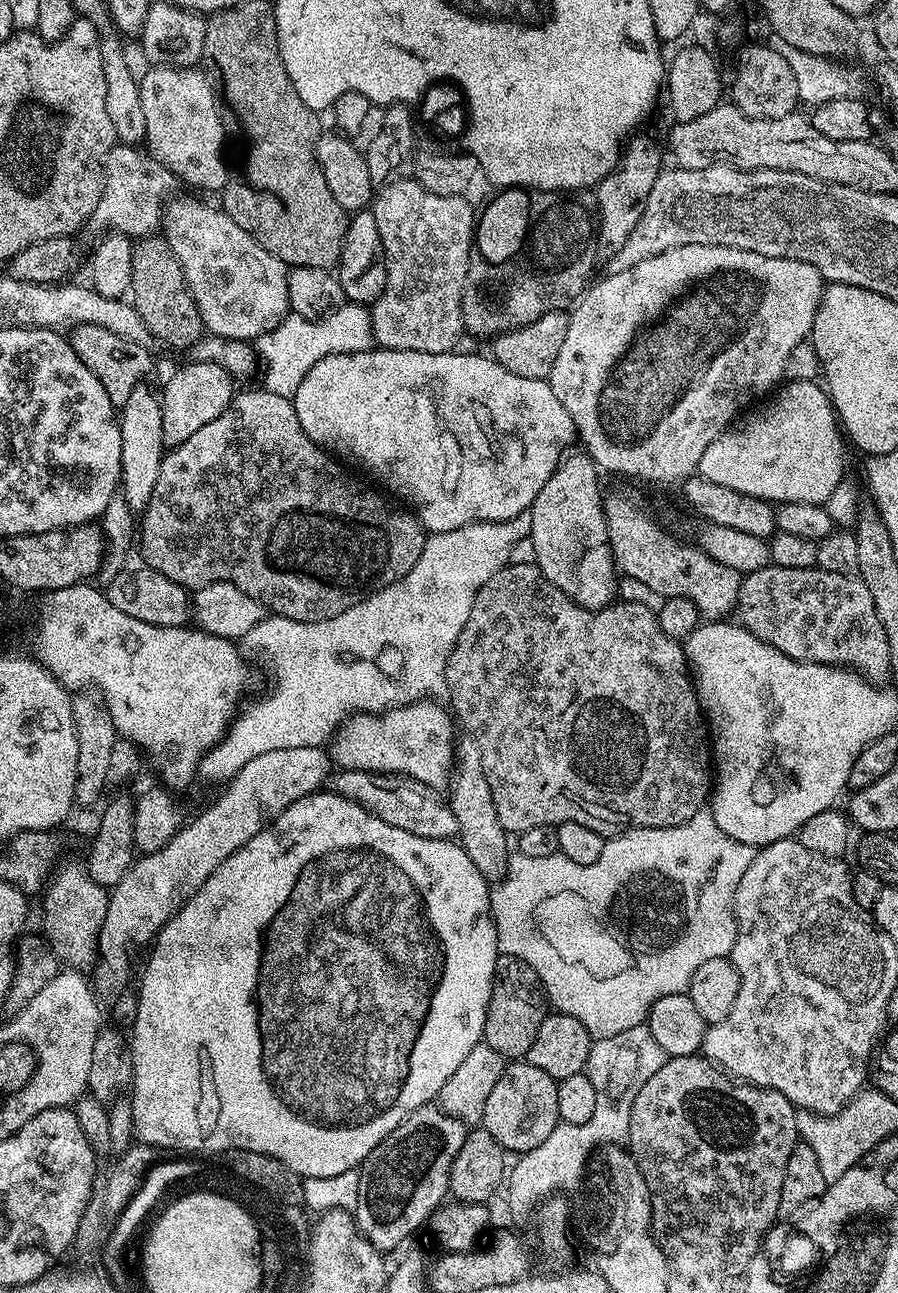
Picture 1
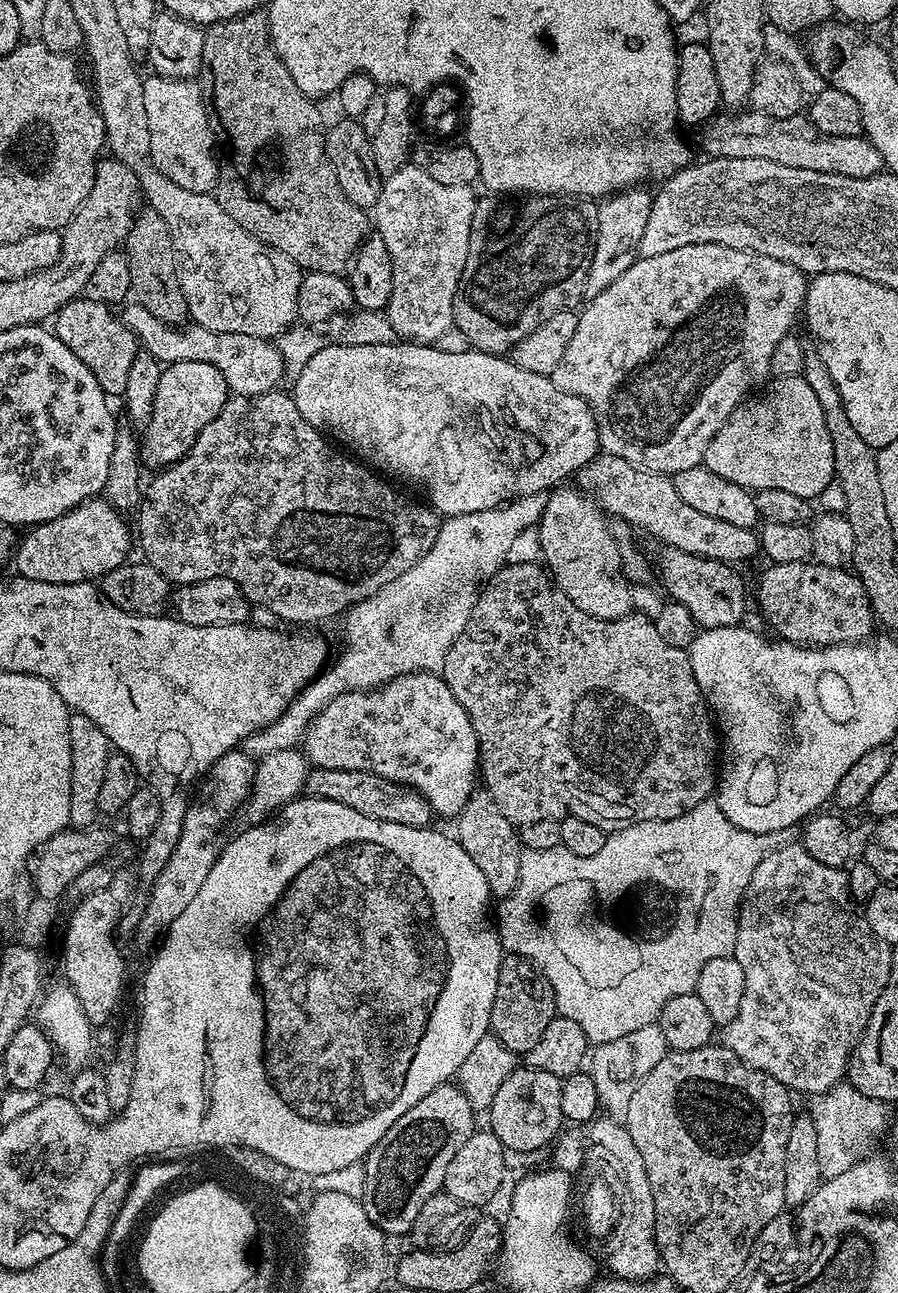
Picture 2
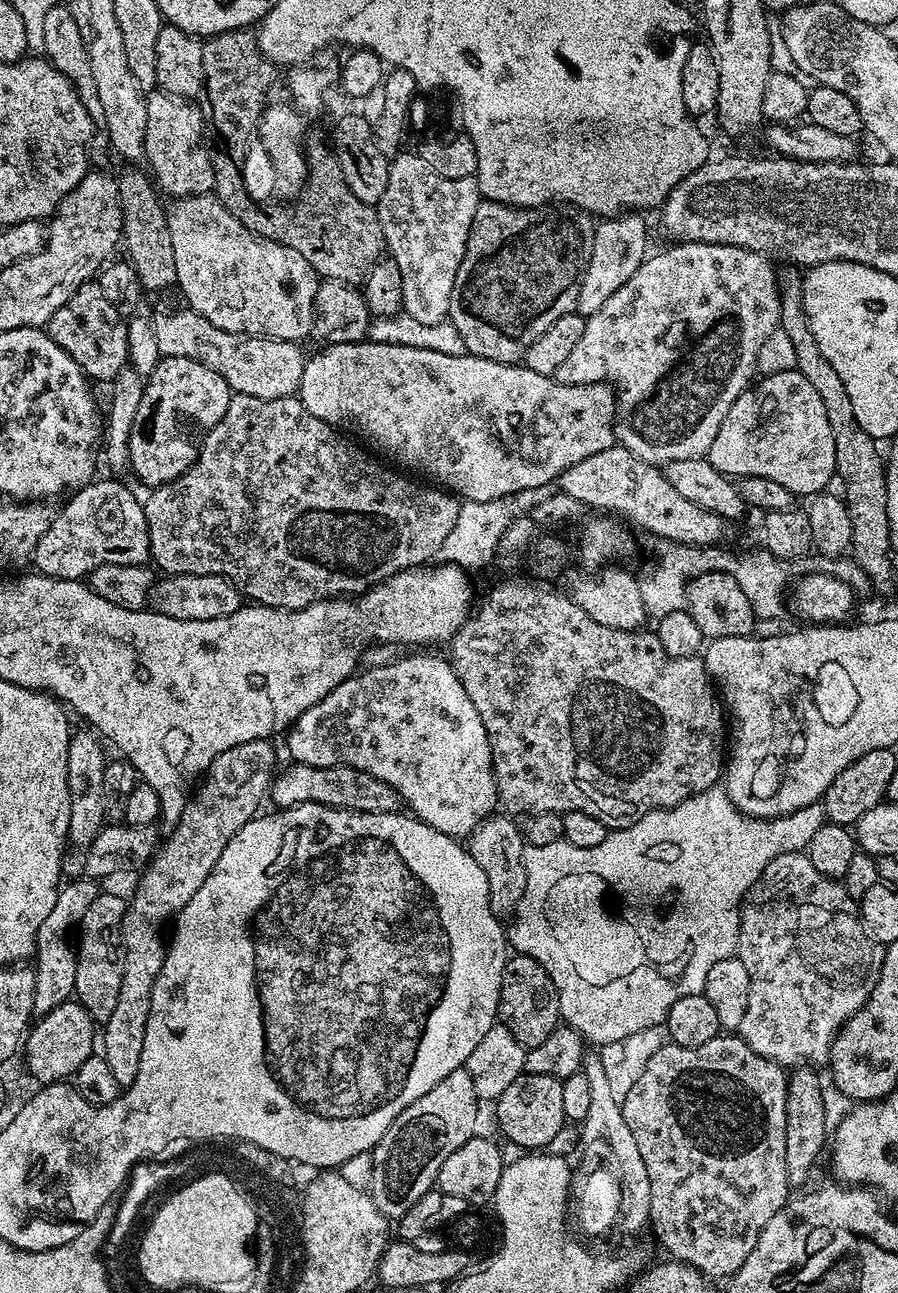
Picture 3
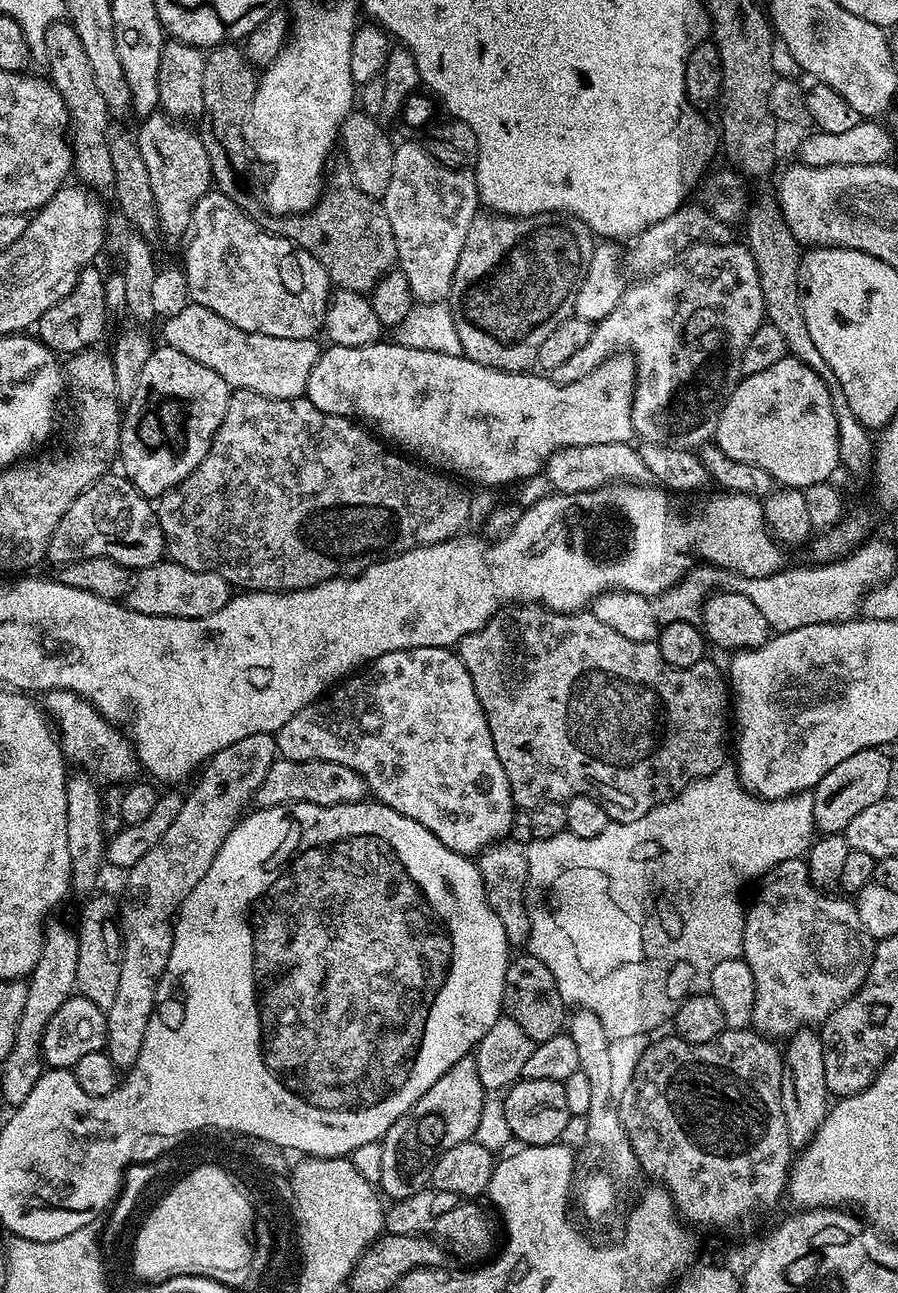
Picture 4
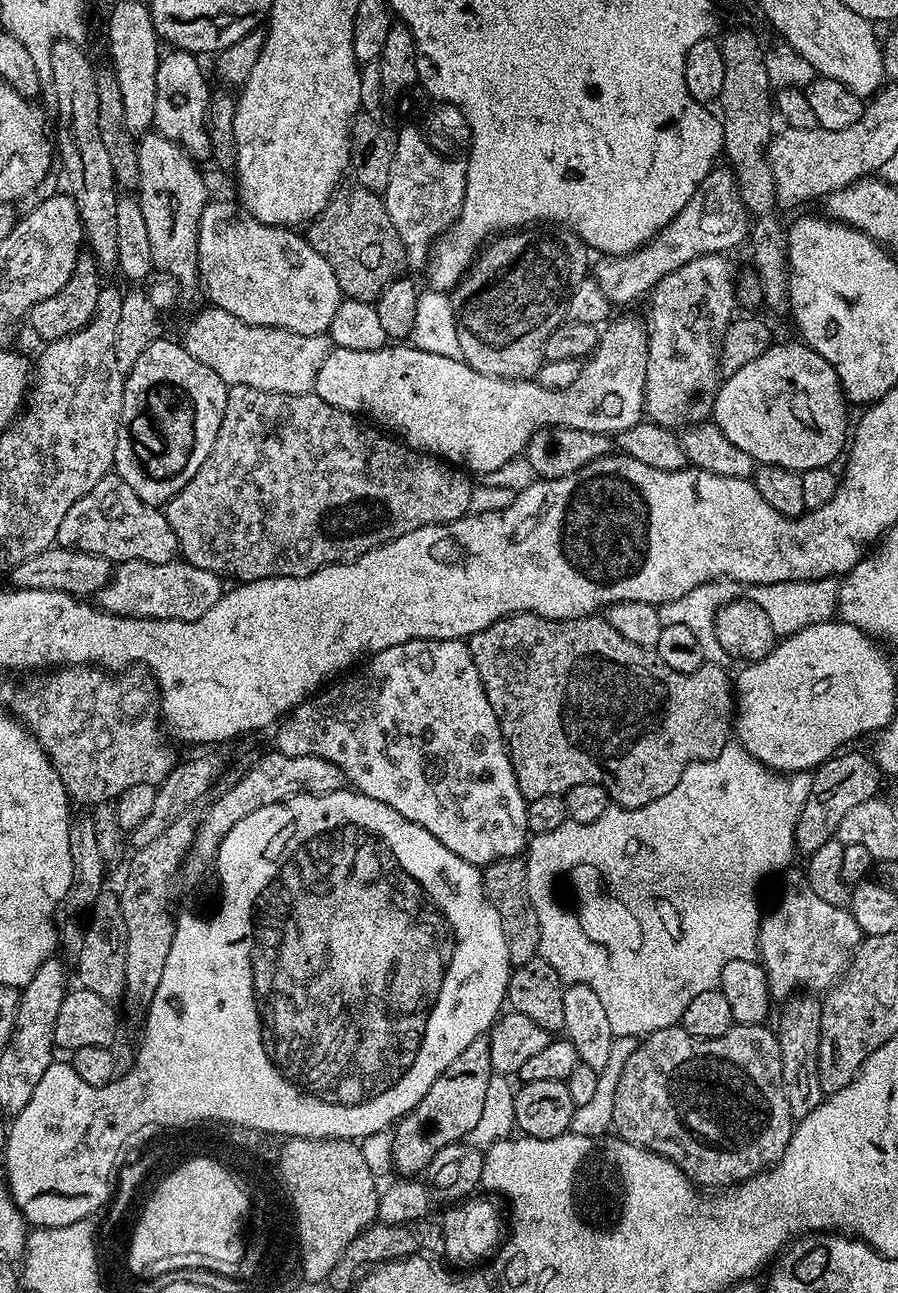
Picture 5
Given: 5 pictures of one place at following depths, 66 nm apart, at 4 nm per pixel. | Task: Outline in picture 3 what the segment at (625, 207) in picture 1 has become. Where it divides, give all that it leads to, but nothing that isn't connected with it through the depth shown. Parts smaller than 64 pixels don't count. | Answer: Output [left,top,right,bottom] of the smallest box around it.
[576,214,648,318]

